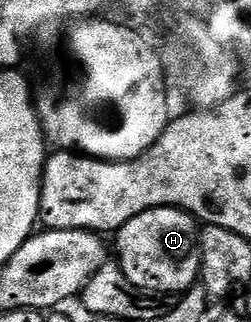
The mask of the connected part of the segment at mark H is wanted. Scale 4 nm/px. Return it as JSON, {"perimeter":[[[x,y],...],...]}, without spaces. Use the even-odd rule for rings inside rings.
{"perimeter":[[[151,208],[150,210],[146,210],[142,214],[130,218],[130,222],[123,224],[115,233],[114,239],[116,239],[116,248],[114,244],[115,255],[116,252],[120,255],[120,257],[118,257],[120,269],[126,274],[126,278],[130,278],[130,282],[134,282],[134,286],[138,286],[146,293],[155,294],[157,292],[170,292],[173,294],[184,294],[201,279],[200,261],[202,259],[202,228],[196,217],[190,215],[182,208]]]}

